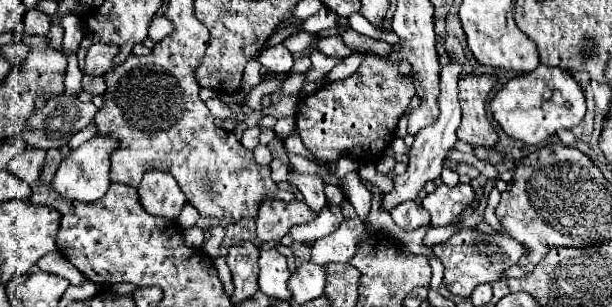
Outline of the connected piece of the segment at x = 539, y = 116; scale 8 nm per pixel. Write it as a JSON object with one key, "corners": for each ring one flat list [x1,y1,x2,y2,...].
{"corners":[[538,65,536,71,510,79,492,99,490,111,500,127,528,145,542,143,560,129,574,129,586,115,586,97,576,79,558,67]]}

